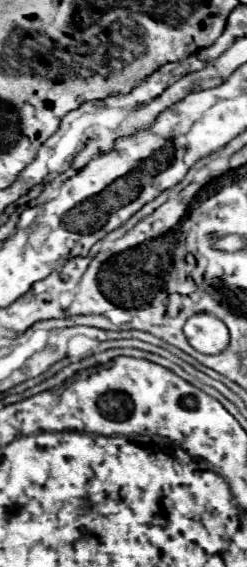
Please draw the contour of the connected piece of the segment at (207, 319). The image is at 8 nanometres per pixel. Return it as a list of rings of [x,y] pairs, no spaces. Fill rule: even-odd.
[[[195,314],[185,324],[189,344],[201,354],[219,354],[229,346],[227,326],[211,314]]]

